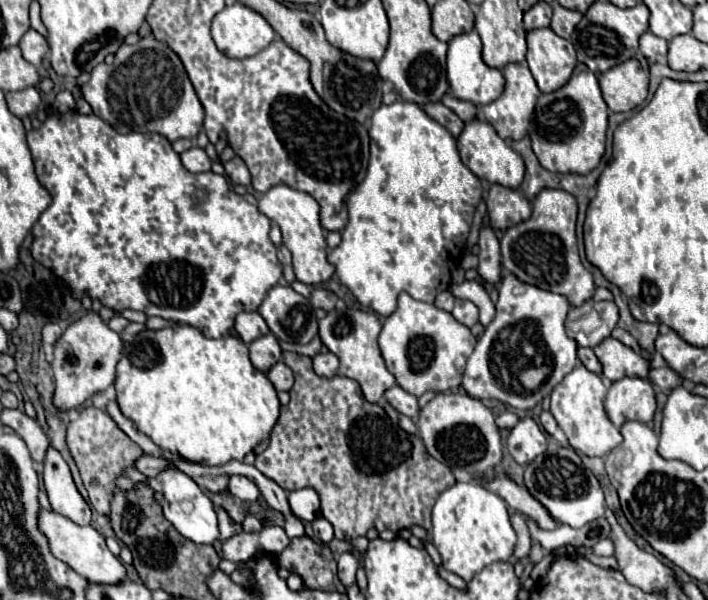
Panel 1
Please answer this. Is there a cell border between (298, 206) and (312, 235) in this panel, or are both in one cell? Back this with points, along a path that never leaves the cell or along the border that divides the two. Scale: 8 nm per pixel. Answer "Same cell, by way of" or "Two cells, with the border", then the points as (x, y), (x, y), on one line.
Same cell, by way of (312, 222), (317, 237)

